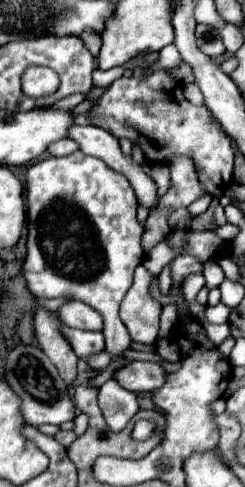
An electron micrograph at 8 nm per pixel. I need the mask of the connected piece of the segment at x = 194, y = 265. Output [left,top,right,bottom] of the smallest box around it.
[171,255,203,285]

